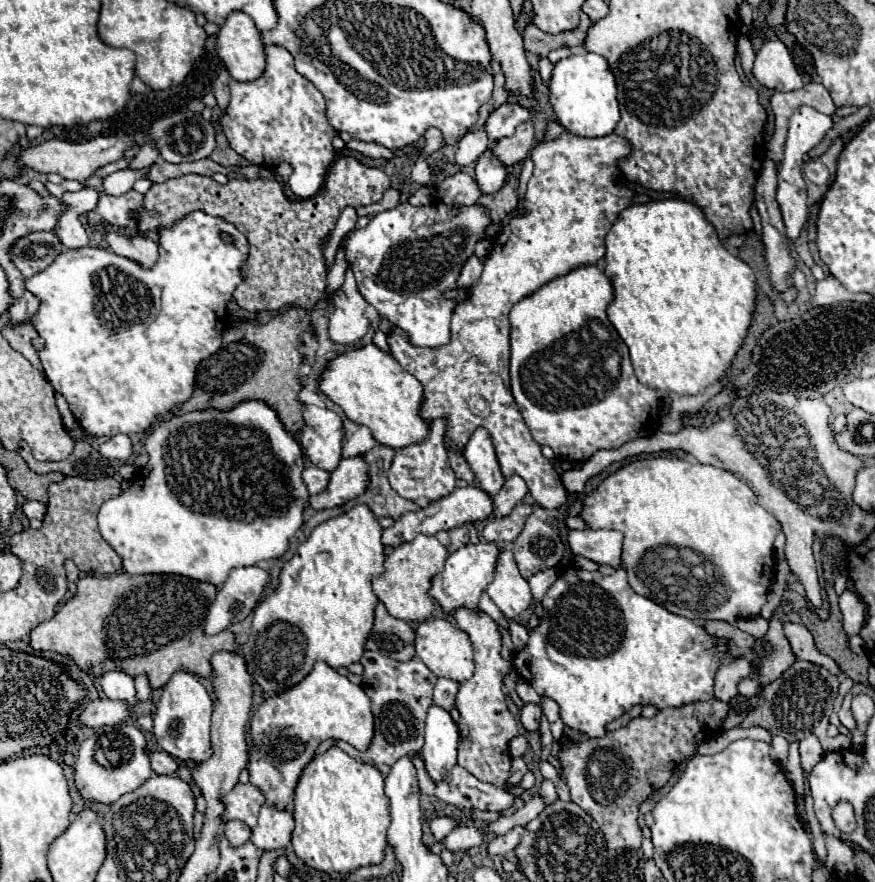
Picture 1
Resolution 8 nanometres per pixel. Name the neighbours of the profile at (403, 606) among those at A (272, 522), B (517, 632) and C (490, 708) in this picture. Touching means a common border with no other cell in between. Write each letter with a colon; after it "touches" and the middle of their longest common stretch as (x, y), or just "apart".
A: apart
B: apart
C: apart

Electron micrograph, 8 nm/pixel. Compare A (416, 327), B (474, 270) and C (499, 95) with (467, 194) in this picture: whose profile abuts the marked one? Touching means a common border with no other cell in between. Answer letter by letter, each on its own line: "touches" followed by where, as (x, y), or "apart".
A: touches (453, 207)
B: apart
C: apart

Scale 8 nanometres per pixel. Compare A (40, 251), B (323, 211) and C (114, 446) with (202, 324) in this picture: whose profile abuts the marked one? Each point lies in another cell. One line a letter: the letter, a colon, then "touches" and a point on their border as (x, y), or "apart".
A: touches (47, 267)
B: touches (228, 223)
C: touches (122, 433)

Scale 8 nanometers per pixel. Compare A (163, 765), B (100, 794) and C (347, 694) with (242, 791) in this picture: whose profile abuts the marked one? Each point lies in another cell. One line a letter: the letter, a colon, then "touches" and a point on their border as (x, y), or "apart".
A: apart
B: apart
C: touches (259, 790)

